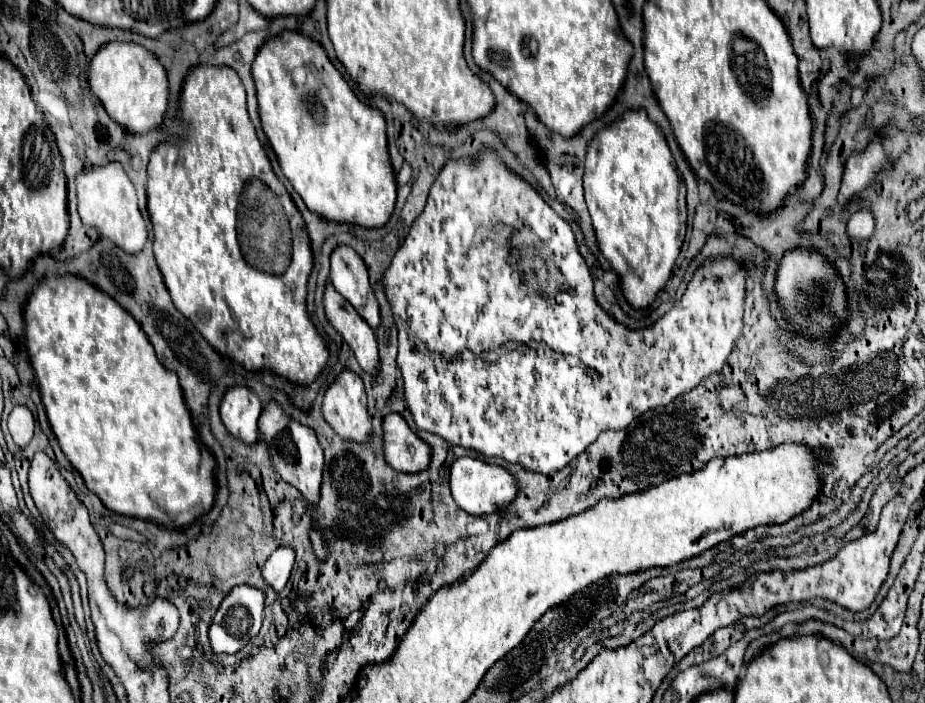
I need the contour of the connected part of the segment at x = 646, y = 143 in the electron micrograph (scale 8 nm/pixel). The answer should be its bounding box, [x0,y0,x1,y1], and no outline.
[584,109,686,309]

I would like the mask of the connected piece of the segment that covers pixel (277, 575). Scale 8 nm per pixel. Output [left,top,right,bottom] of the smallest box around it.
[262,545,294,591]

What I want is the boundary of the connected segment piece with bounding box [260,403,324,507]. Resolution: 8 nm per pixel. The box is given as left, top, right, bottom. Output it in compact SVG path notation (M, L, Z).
M268 403L260 417L260 437L268 443L272 461L280 477L286 483L294 485L310 501L310 505L316 507L320 499L320 483L322 483L322 467L324 467L324 455L316 439L316 433L310 427L292 421L278 403Z

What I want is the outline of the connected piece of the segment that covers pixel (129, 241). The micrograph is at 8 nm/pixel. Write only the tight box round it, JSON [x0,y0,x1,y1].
[78,163,146,253]

